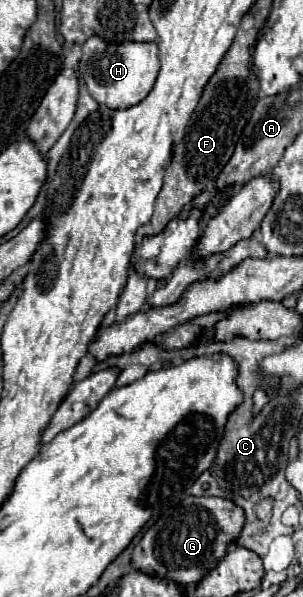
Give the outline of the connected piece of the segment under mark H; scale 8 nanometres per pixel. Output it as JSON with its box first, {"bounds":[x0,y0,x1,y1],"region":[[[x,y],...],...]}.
{"bounds":[80,37,158,109],"region":[[[90,37],[82,45],[80,73],[90,89],[90,95],[108,109],[128,109],[138,105],[154,87],[158,75],[158,45],[156,43],[122,43],[108,45],[98,37]]]}

